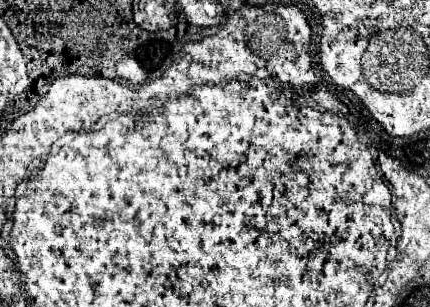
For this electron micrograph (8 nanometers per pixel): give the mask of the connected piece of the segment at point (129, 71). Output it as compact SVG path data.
M123 57L119 63L117 63L117 73L123 77L123 79L127 79L127 81L131 81L131 83L143 83L145 79L147 79L147 71L137 63L137 59L133 59L133 57Z

